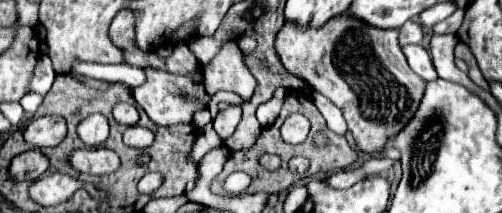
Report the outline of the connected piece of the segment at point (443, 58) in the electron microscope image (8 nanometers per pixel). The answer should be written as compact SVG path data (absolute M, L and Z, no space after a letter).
M434 35L432 43L430 43L430 53L434 59L434 67L438 71L438 77L454 81L464 85L466 89L474 91L476 95L482 91L482 87L478 87L466 73L462 73L456 65L454 65L454 47L458 43L456 35Z

